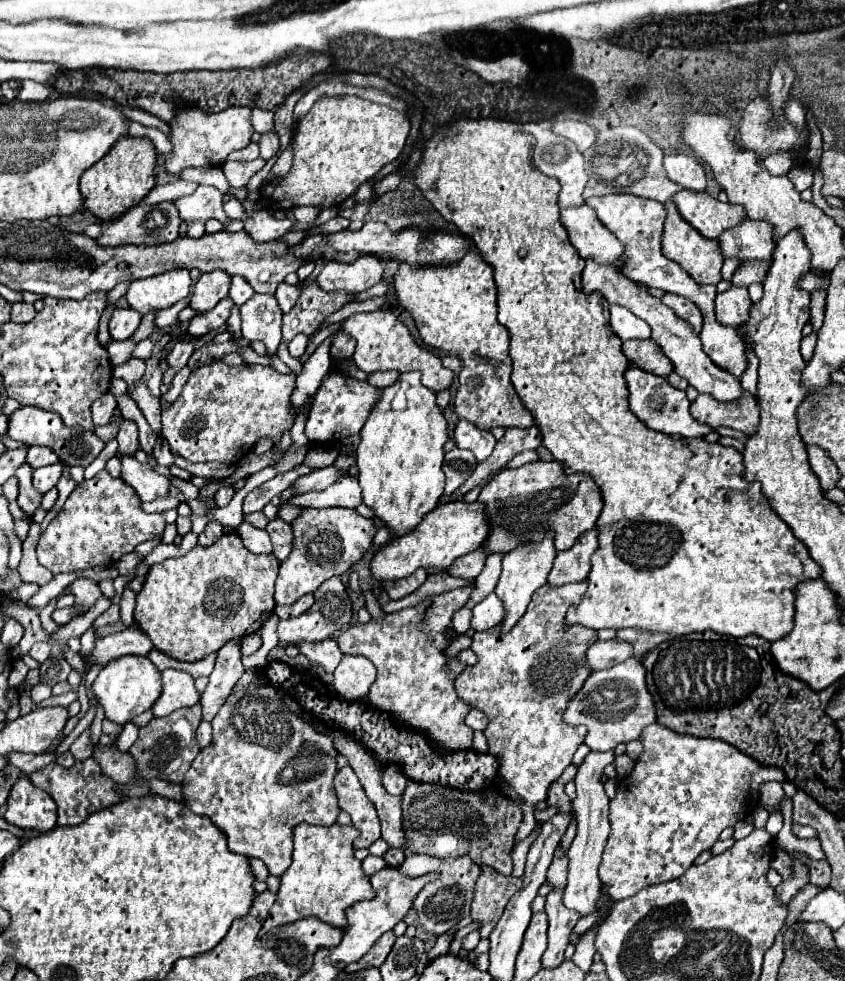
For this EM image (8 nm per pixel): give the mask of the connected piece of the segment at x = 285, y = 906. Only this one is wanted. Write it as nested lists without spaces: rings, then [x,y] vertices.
[[[298,824],[294,828],[294,856],[290,868],[280,878],[280,890],[276,894],[276,902],[270,910],[268,920],[262,926],[262,934],[270,928],[296,922],[300,918],[316,916],[330,926],[346,924],[346,910],[360,902],[374,898],[374,888],[370,886],[370,878],[362,872],[360,860],[354,858],[352,842],[358,836],[354,826],[310,826]]]

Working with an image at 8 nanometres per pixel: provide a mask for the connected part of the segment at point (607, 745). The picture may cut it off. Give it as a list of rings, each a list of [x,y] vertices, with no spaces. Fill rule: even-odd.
[[[630,658],[608,670],[592,672],[582,688],[568,700],[564,712],[564,722],[568,726],[584,724],[588,728],[586,746],[590,750],[614,750],[620,742],[630,742],[640,738],[640,732],[656,720],[652,696],[648,694],[644,682],[644,666],[640,660]]]

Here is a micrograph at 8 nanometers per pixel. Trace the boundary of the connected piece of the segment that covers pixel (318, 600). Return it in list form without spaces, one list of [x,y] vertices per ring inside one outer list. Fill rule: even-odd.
[[[330,578],[314,592],[314,604],[310,610],[306,610],[298,618],[280,620],[278,636],[282,642],[288,642],[288,644],[292,644],[292,642],[294,644],[320,642],[320,640],[332,638],[336,632],[348,628],[350,622],[352,622],[352,602],[346,594],[346,586],[340,582],[340,578]]]

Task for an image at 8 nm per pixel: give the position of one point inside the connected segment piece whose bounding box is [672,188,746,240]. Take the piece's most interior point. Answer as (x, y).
(709, 216)

